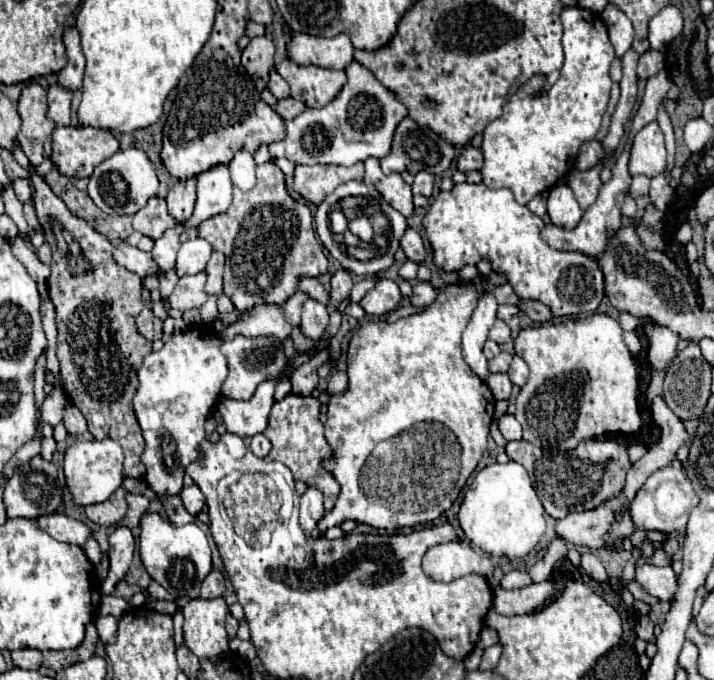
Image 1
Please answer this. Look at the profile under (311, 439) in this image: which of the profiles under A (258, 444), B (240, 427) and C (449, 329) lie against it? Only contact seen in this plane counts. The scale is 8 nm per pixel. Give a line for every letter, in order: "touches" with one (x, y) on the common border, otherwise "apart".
A: touches (269, 442)
B: touches (268, 416)
C: touches (325, 437)

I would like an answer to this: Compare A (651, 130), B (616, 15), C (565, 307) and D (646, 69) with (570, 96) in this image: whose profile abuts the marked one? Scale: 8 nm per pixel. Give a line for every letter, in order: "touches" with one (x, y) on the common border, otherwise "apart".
A: apart
B: touches (608, 35)
C: touches (505, 188)
D: apart

